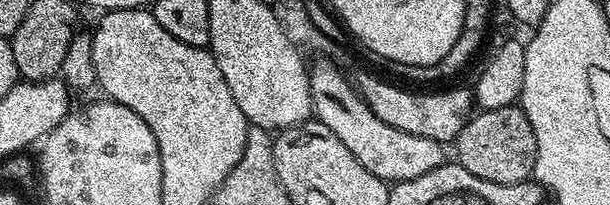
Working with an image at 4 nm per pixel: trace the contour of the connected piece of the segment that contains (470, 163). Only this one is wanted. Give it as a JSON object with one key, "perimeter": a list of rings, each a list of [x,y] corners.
{"perimeter":[[[519,104],[472,113],[456,136],[453,149],[458,165],[473,172],[473,176],[481,176],[481,180],[493,180],[493,184],[526,182],[535,172],[537,136]]]}

